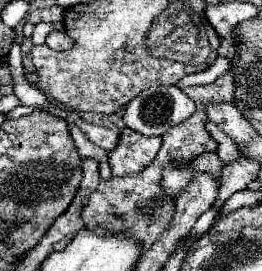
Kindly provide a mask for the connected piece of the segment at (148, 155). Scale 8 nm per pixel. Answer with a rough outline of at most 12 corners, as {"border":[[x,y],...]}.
{"border":[[122,129],[108,153],[112,177],[134,175],[154,161],[160,137]]}

